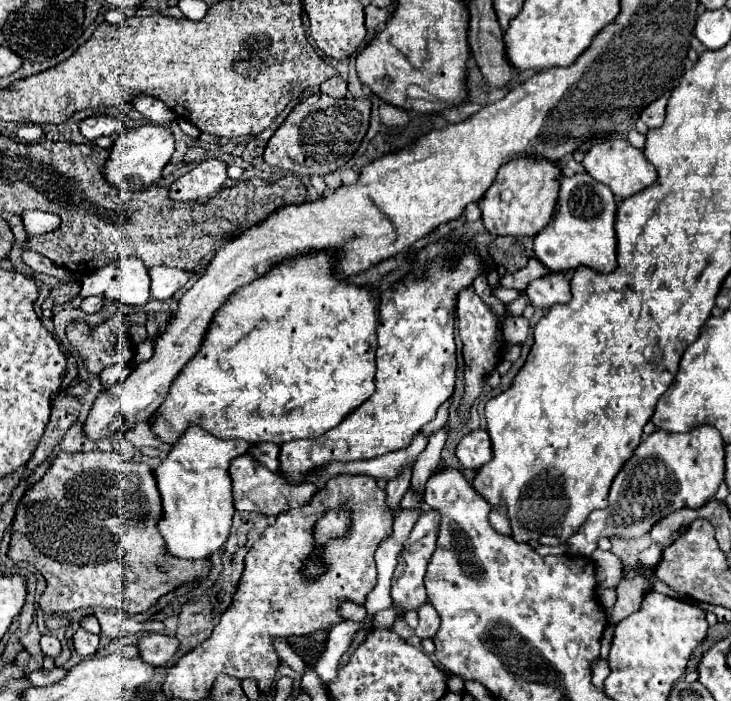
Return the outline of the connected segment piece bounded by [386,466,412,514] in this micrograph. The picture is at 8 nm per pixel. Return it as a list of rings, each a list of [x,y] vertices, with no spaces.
[[[408,466],[398,478],[388,482],[388,486],[386,486],[386,500],[388,500],[388,512],[390,514],[398,512],[400,500],[402,500],[402,496],[406,494],[406,490],[410,486],[410,476],[412,476],[412,466]]]

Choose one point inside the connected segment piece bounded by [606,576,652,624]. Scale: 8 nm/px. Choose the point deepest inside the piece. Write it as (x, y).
(629, 592)

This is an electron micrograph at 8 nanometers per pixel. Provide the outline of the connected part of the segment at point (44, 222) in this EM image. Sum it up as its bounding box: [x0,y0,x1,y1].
[22,210,60,236]

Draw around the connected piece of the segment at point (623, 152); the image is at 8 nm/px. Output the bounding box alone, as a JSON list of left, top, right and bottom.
[582,140,658,200]

